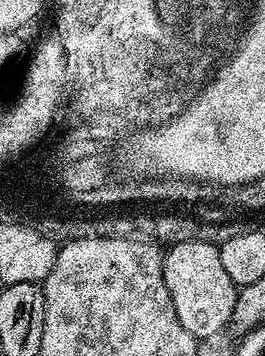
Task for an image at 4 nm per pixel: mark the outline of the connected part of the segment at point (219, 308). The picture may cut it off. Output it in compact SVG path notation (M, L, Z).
M186 241L170 246L163 259L163 278L165 287L169 287L169 299L173 299L173 311L177 311L177 319L181 319L181 327L185 327L185 331L189 331L197 339L211 339L214 338L211 337L214 333L219 333L222 329L224 332L230 326L237 287L221 264L218 245Z

